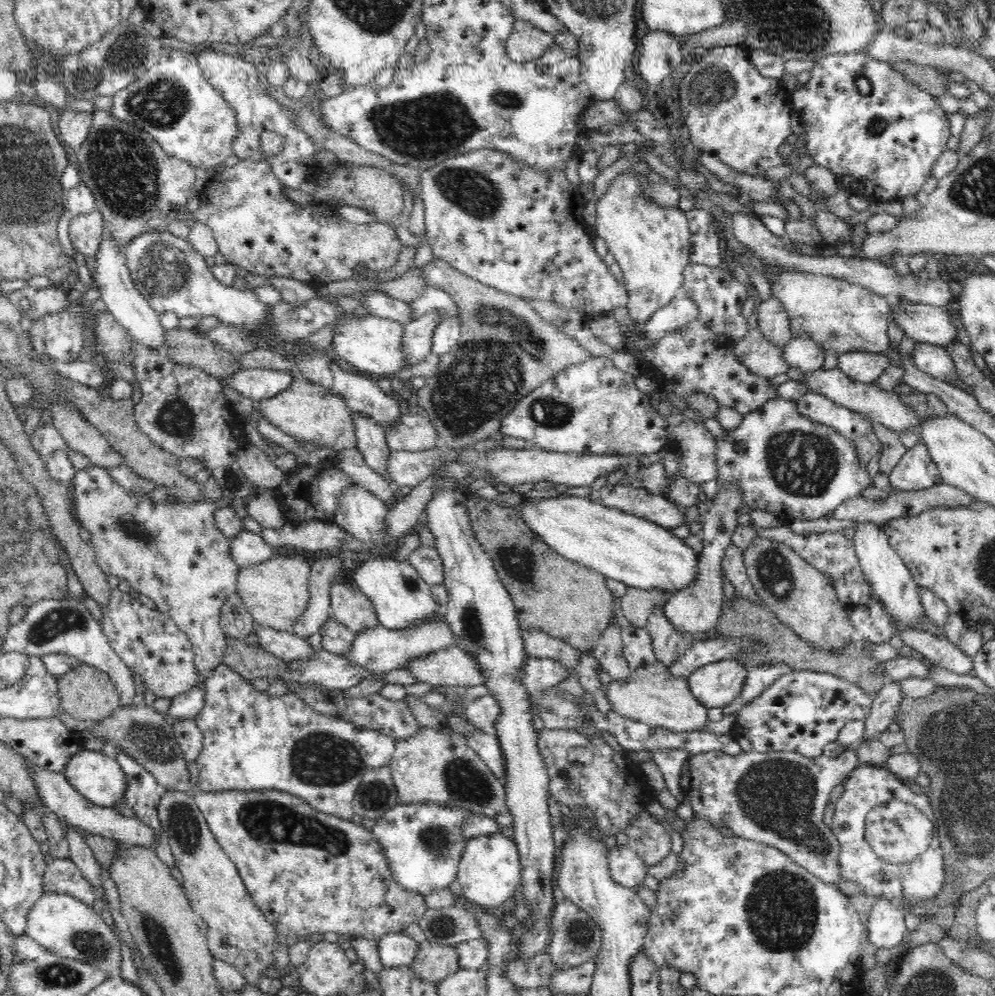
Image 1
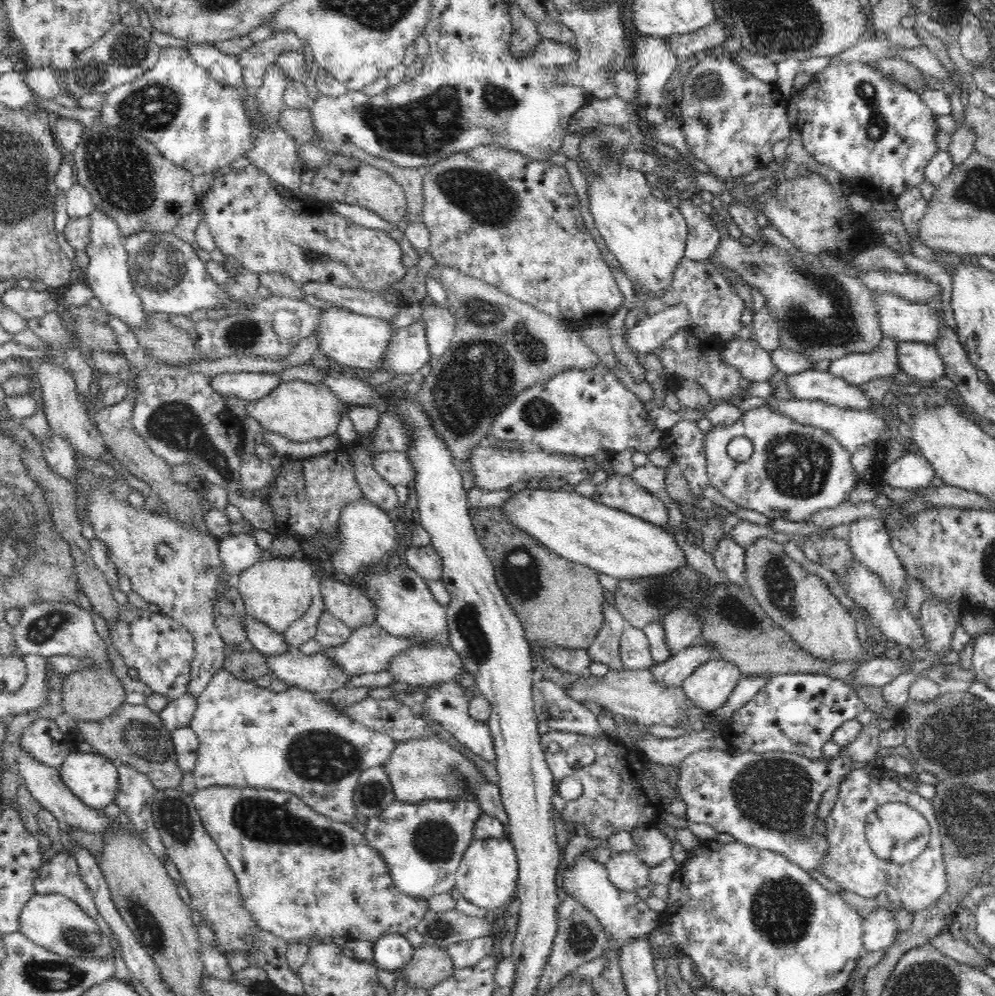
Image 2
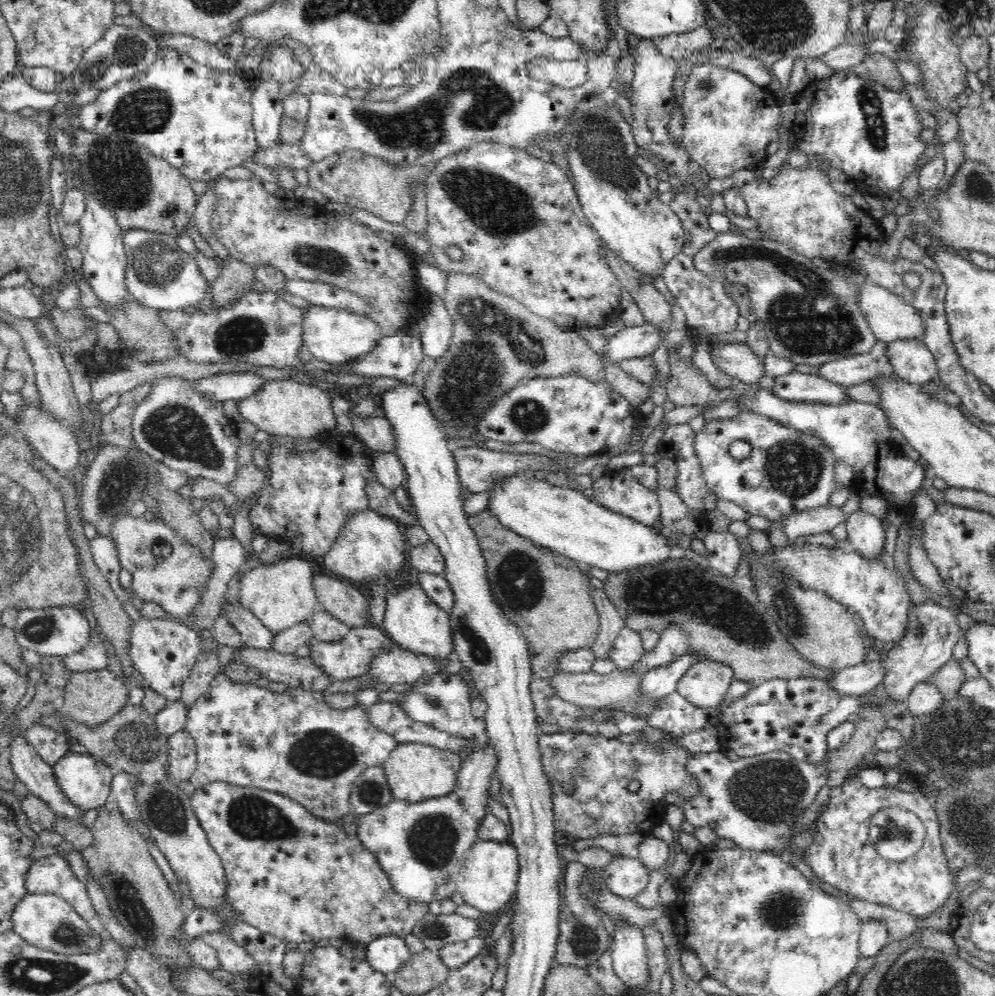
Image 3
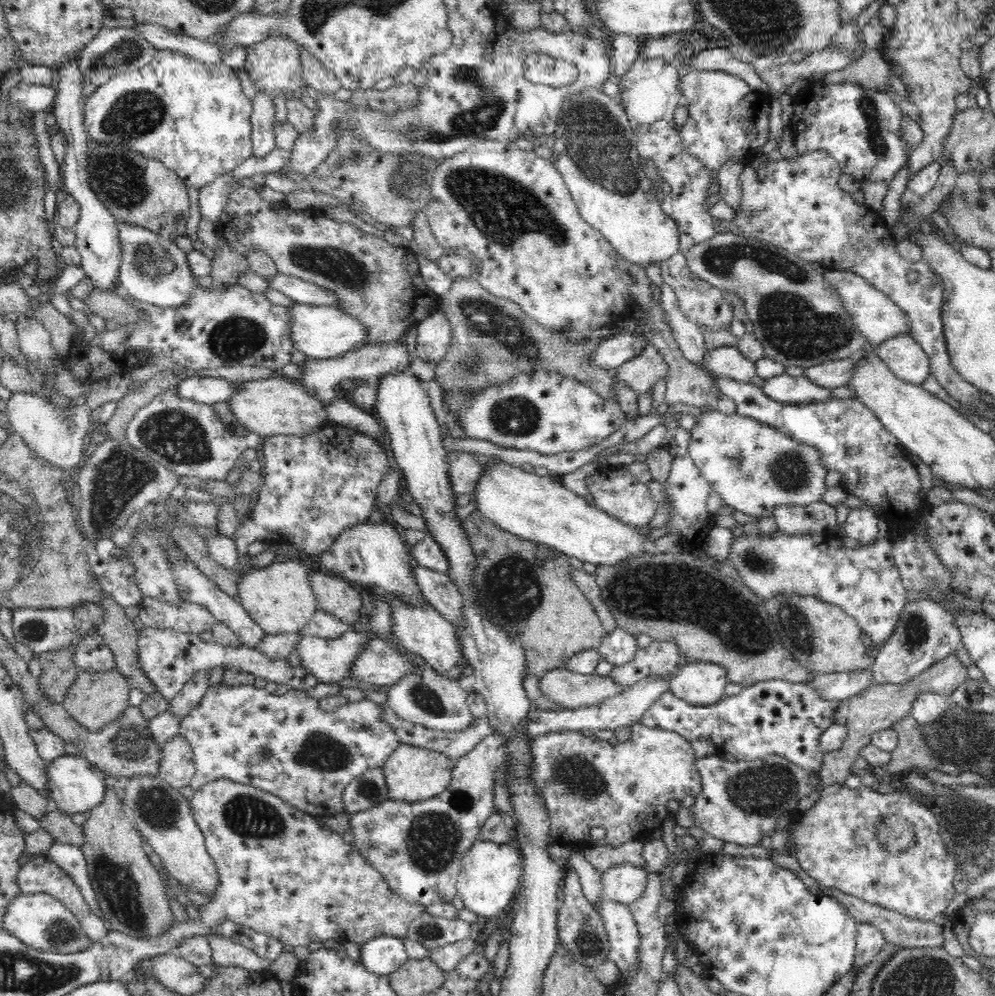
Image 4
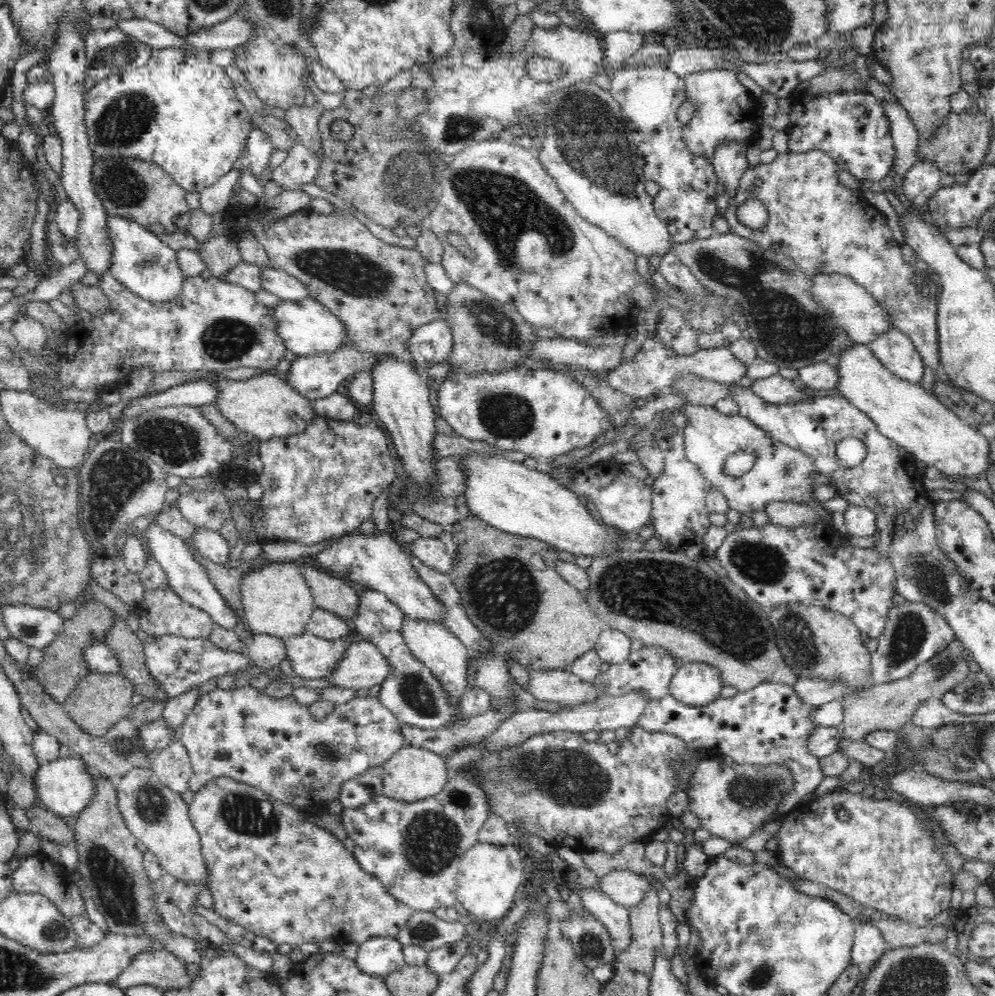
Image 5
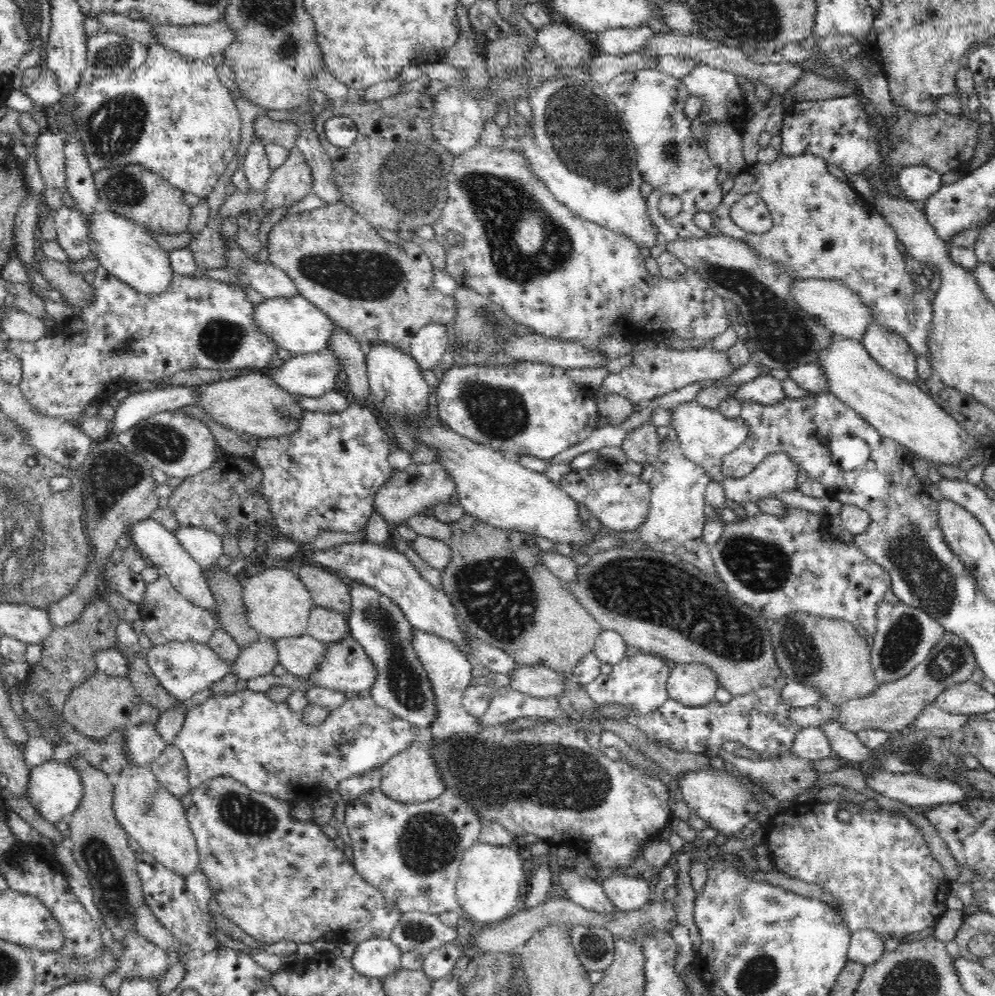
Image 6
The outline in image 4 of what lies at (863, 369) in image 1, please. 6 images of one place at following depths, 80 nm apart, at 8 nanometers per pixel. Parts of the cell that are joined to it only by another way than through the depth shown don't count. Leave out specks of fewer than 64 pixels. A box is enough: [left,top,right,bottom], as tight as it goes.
[803,357,856,389]

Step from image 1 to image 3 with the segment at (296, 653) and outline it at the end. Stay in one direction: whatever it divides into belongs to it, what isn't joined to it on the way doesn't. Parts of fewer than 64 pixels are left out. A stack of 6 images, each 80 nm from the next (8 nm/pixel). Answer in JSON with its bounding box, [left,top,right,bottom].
[221,602,274,650]

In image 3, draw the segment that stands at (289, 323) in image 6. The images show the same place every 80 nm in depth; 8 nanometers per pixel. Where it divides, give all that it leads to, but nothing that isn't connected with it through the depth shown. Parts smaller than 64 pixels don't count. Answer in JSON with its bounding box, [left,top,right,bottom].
[301,305,384,365]

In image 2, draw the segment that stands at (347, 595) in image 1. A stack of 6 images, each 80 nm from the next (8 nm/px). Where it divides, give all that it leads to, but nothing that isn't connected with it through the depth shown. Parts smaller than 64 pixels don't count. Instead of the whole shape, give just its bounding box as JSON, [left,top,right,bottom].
[320,578,376,630]

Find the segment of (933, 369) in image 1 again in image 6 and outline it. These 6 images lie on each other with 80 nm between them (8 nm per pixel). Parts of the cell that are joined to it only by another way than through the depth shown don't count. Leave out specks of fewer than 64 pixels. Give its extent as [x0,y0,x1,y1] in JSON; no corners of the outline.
[863,323,918,383]

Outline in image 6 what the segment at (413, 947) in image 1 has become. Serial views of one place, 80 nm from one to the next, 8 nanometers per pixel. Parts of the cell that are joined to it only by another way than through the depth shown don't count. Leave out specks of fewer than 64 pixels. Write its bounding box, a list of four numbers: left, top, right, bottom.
[351,938,401,979]

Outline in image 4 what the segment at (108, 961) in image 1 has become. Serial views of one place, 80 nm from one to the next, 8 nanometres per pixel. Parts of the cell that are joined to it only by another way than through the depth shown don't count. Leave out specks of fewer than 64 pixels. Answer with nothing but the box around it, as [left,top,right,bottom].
[2,894,92,954]

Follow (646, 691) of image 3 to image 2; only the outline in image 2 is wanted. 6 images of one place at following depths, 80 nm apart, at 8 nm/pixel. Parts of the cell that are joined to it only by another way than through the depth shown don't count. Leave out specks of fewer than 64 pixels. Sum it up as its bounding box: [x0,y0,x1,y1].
[649,642,720,688]

